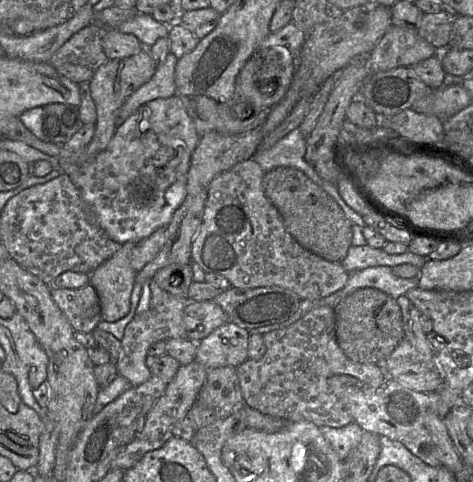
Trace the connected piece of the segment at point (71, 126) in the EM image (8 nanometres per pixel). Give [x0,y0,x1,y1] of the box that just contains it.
[43,103,83,144]

